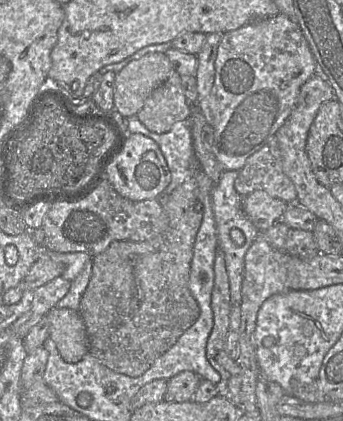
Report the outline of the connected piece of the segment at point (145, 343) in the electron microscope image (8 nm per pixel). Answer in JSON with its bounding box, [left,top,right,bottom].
[78,176,203,377]

